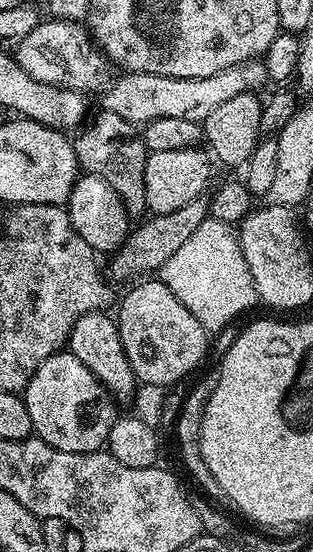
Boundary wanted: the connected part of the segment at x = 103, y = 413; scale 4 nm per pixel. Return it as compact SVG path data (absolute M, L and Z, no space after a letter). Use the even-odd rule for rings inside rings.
M61 351L46 359L28 380L22 396L26 411L30 411L33 434L58 451L95 453L103 450L110 427L118 416L118 405L112 394L71 351Z

